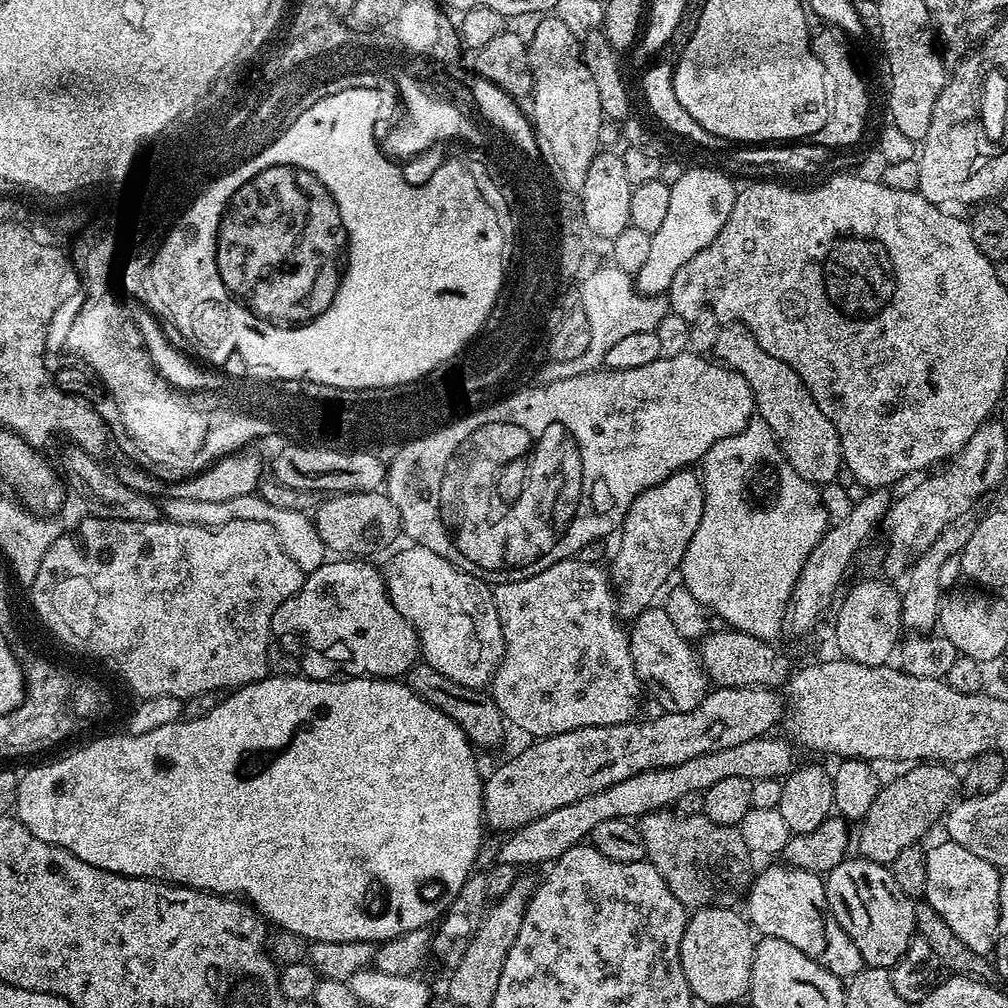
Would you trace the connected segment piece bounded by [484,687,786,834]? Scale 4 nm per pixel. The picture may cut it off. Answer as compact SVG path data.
M713 687L704 695L702 702L694 706L694 710L685 712L661 711L661 716L653 720L644 720L641 724L603 724L602 726L582 726L574 730L566 730L562 734L545 736L524 748L513 760L500 764L492 773L487 773L484 780L484 823L489 829L497 828L503 834L511 834L518 828L526 826L551 811L568 803L578 802L590 794L598 794L626 778L634 778L634 774L642 774L655 768L678 766L682 762L690 762L690 758L698 758L702 754L710 754L714 750L722 750L730 746L738 746L738 742L750 742L755 736L766 736L772 728L781 723L786 707L781 693L771 687L722 688Z

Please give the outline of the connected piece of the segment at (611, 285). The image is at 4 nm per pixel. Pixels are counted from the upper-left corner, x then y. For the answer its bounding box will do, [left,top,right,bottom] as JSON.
[581,266,670,359]

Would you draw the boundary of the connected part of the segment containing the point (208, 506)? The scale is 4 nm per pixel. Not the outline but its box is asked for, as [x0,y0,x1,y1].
[162,494,326,574]

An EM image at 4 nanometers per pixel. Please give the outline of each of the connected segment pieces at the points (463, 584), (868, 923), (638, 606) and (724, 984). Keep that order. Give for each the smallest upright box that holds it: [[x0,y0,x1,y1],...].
[[382,547,504,688],[824,858,917,970],[610,470,704,617],[680,906,756,1004]]

